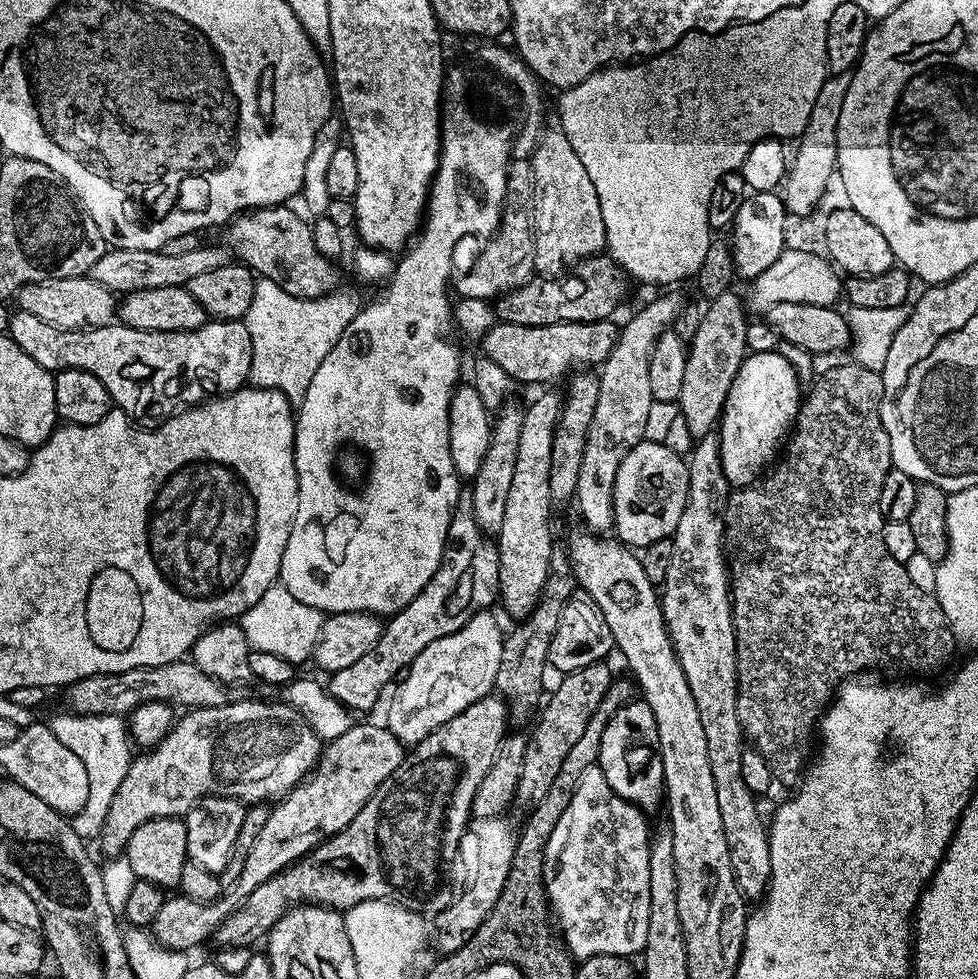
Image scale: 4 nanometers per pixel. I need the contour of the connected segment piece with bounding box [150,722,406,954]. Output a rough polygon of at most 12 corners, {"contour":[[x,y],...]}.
{"contour":[[353,723],[269,811],[234,886],[169,895],[152,939],[185,954],[257,886],[350,826],[398,770],[387,726]]}

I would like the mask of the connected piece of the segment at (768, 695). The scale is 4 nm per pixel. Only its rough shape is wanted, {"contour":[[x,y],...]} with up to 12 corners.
{"contour":[[839,362],[729,491],[740,730],[777,781],[849,678],[954,686],[886,550],[884,378]]}

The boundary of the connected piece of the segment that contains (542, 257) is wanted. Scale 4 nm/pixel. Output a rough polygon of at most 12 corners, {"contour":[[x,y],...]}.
{"contour":[[545,127],[532,162],[530,264],[559,278],[605,251],[598,190]]}

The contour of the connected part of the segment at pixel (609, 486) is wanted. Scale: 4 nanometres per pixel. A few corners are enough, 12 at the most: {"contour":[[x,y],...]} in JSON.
{"contour":[[676,290],[619,329],[599,365],[598,406],[574,504],[613,531],[614,478],[644,440],[650,358]]}

